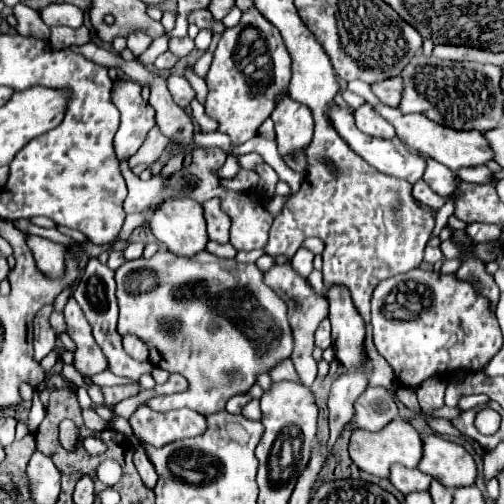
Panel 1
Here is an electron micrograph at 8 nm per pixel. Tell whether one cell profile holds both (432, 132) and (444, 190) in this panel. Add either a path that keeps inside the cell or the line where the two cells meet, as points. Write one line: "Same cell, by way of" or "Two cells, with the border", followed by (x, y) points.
Two cells, with the border (423, 156), (429, 157), (431, 158), (431, 160), (438, 161), (439, 164), (445, 165), (448, 169), (450, 169), (450, 171), (453, 171), (456, 174)

